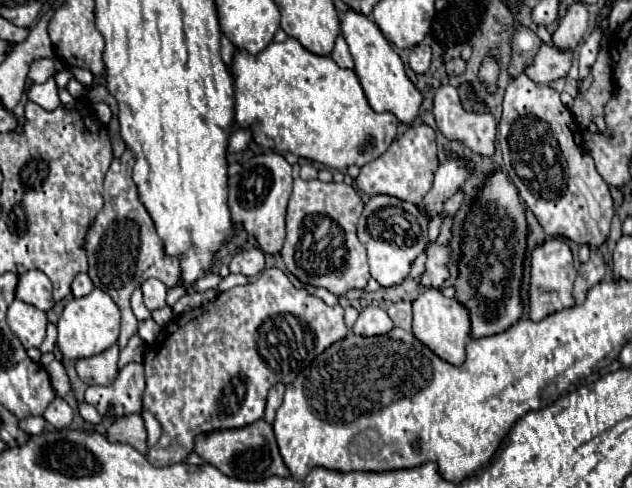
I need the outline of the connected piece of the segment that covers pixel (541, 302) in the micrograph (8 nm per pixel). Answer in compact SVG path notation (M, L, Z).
M554 237L548 239L540 245L536 245L532 249L530 255L530 289L528 289L528 317L532 321L542 321L546 315L574 307L574 299L572 299L572 283L576 277L576 269L574 269L574 257L570 247Z

